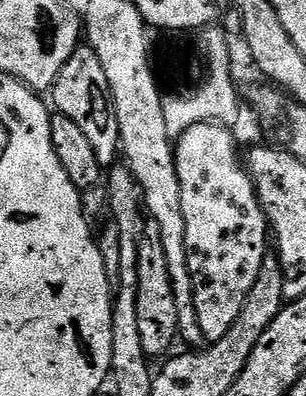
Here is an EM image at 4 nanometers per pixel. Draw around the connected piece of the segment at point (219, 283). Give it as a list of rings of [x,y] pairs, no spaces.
[[[216,120],[196,123],[176,138],[173,151],[183,201],[183,223],[187,229],[195,315],[199,315],[199,327],[203,327],[209,343],[223,339],[231,331],[267,256],[265,213],[257,204],[253,180],[242,162],[241,165],[237,162],[237,141],[233,135],[232,128],[225,128]]]

